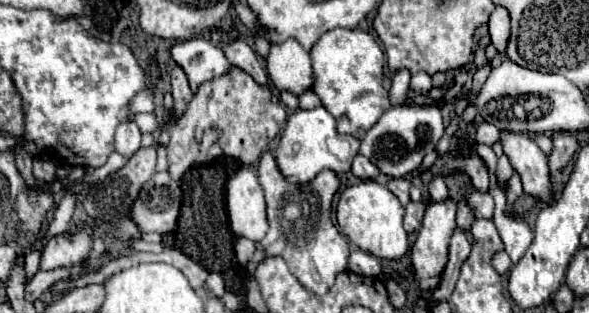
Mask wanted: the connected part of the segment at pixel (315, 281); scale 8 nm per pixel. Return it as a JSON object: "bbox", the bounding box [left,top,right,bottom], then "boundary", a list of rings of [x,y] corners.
{"bbox":[259,153,351,295],"boundary":[[[265,153],[259,163],[259,183],[267,199],[269,231],[261,241],[267,257],[283,257],[307,291],[325,295],[335,283],[335,277],[347,271],[351,255],[349,241],[331,223],[331,201],[339,189],[339,177],[325,169],[325,173],[315,177],[313,185],[287,185],[273,155]]]}

